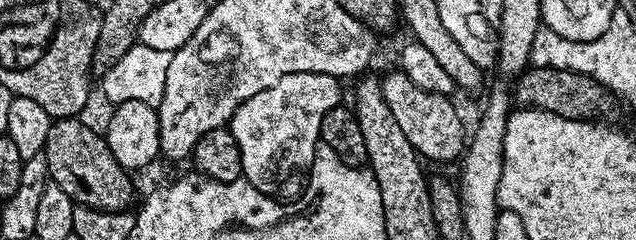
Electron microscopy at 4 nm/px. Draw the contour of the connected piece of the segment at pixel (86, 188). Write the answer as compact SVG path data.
M80 117L58 118L50 128L43 151L50 183L63 188L78 206L90 206L96 210L130 209L134 205L130 171L123 169L119 160L111 156L111 148L104 137L81 121Z

